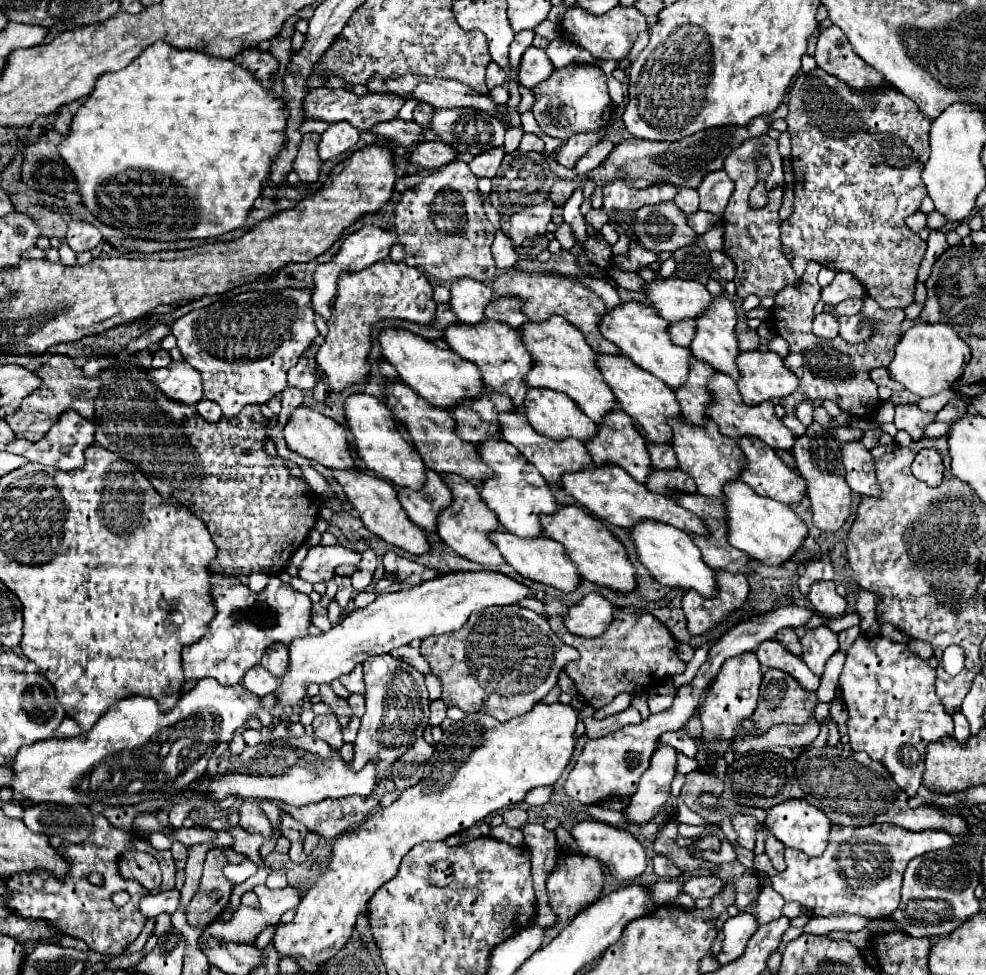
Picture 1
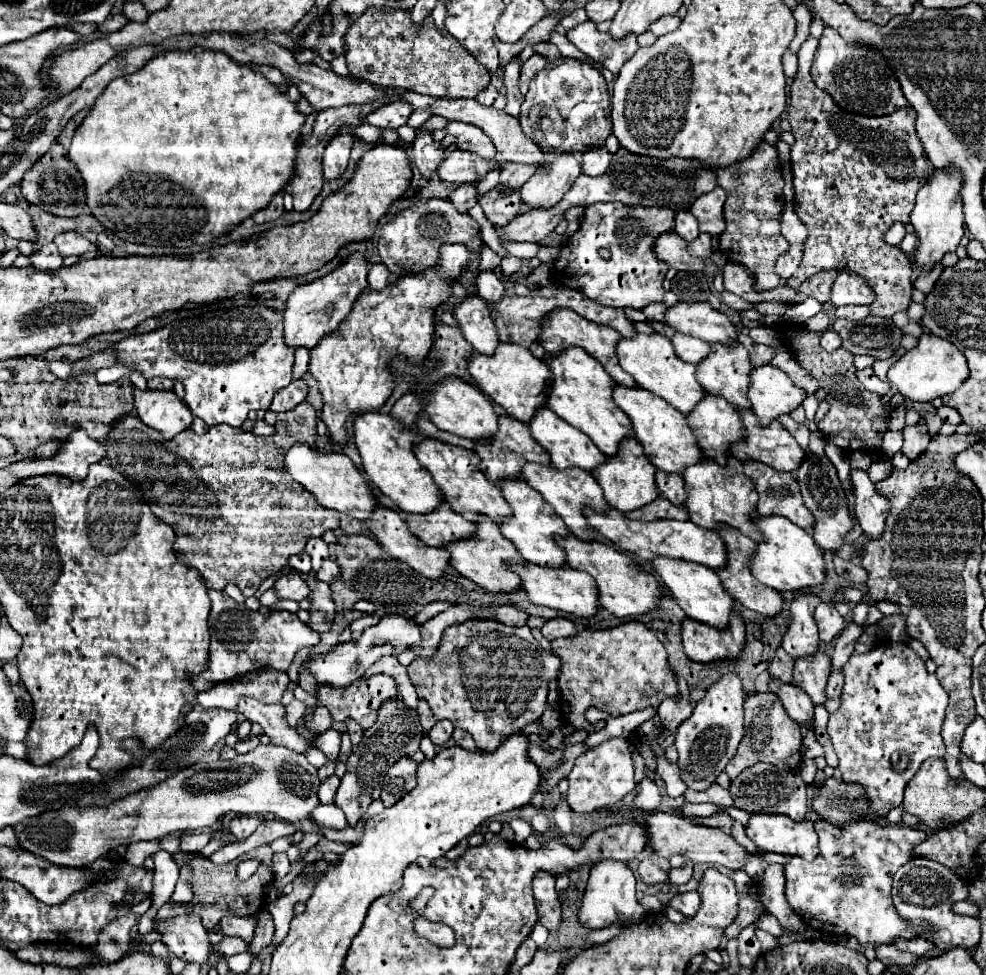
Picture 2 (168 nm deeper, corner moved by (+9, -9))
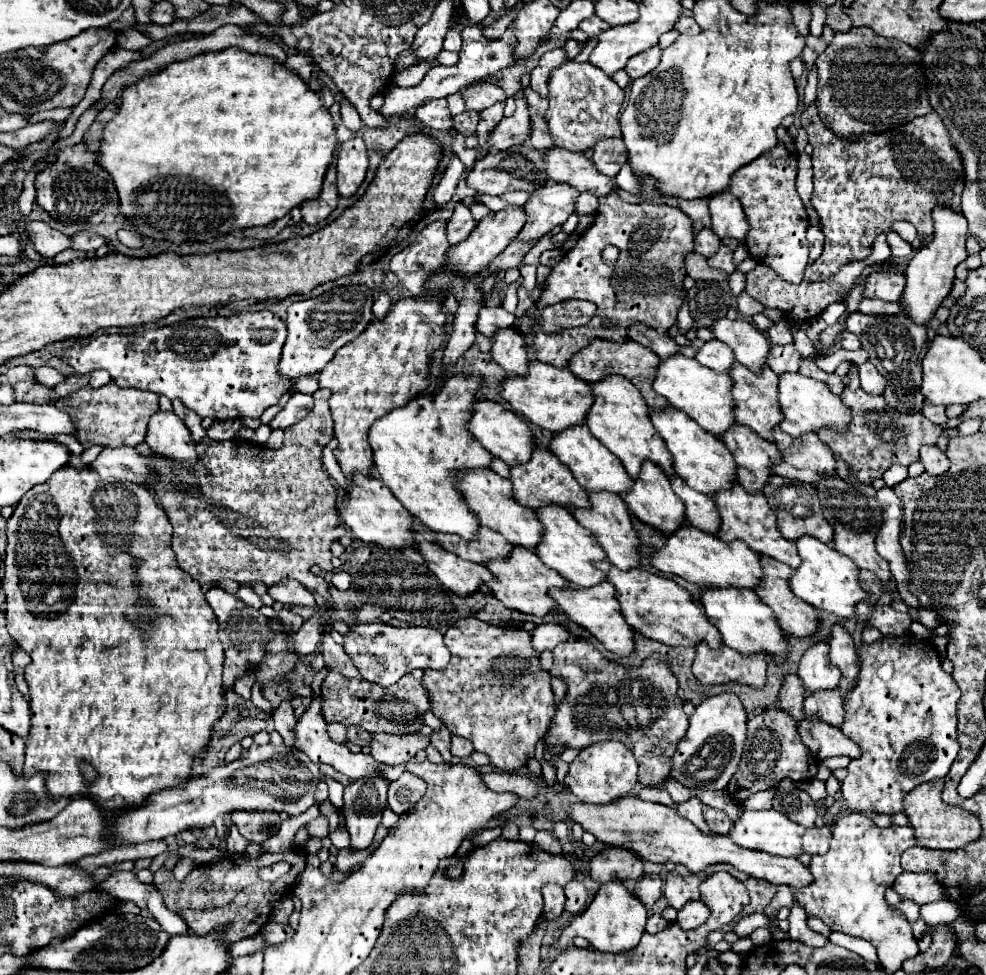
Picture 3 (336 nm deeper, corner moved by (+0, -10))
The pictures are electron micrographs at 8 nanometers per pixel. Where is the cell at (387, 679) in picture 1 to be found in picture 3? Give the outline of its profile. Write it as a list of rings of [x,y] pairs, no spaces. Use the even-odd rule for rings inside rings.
[[[380,774],[346,786],[344,816],[350,832],[350,850],[364,850],[372,844],[386,808],[386,790],[388,782]]]

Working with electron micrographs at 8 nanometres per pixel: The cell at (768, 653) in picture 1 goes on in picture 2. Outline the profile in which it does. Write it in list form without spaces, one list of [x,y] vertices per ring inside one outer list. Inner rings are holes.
[[[769,679],[769,689],[781,699],[785,711],[793,721],[807,723],[807,727],[813,727],[813,703],[807,699],[807,693],[801,687],[795,687],[793,683],[779,683],[779,679]]]

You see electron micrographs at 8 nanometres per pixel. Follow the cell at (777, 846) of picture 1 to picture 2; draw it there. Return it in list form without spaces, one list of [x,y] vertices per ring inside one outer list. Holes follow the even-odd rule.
[[[771,863],[765,869],[763,881],[761,881],[761,903],[771,915],[777,917],[781,927],[785,927],[787,931],[803,931],[807,927],[799,917],[795,917],[795,913],[787,905],[783,865]]]

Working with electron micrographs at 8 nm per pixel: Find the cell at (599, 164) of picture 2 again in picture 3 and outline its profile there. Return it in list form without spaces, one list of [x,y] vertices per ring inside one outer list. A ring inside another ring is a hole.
[[[622,138],[600,140],[600,142],[594,146],[592,162],[594,162],[596,168],[598,168],[602,174],[606,174],[606,176],[616,176],[626,160],[628,160],[628,150],[624,148]]]

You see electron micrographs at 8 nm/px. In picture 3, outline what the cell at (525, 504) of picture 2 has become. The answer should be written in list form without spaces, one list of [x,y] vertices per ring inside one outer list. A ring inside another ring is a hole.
[[[548,506],[548,508],[540,508],[536,510],[538,520],[544,524],[544,534],[542,534],[542,542],[536,548],[536,554],[540,556],[540,560],[554,568],[558,574],[562,574],[568,582],[580,586],[580,588],[588,588],[588,586],[596,586],[600,582],[606,580],[604,572],[600,572],[598,568],[594,568],[596,560],[606,560],[606,552],[600,548],[598,540],[592,536],[592,532],[588,532],[586,528],[582,528],[574,516],[560,506]]]

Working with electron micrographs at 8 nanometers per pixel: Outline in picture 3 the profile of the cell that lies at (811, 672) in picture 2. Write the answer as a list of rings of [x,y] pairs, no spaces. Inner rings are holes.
[[[840,688],[828,690],[828,692],[816,692],[814,696],[808,696],[804,700],[804,714],[808,718],[818,718],[834,728],[840,728],[844,722],[844,706]]]

